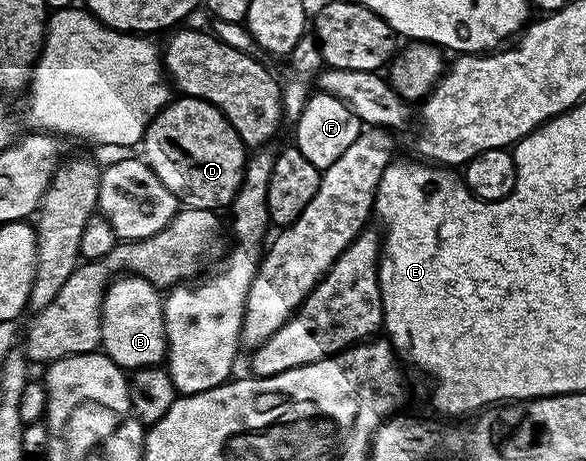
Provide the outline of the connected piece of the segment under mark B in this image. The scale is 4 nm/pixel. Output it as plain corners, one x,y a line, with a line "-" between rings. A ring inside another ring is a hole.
123,274
110,281
102,299
101,351
117,368
157,368
166,358
166,323
162,313
164,296
152,282

